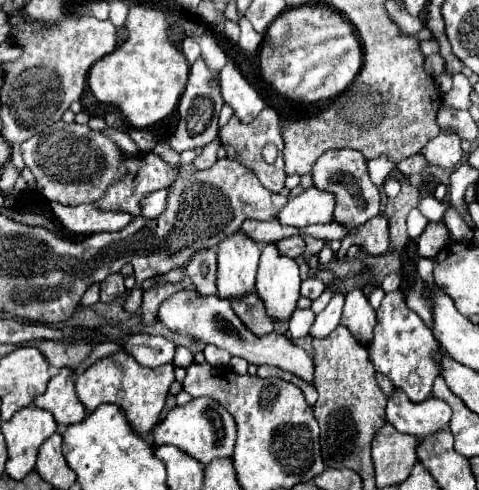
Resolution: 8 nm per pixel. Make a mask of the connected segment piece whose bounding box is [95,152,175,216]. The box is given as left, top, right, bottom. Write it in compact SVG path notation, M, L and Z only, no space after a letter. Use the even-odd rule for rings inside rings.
M153 152L141 154L139 158L125 160L129 174L119 182L113 184L101 200L95 204L103 210L123 210L131 216L141 214L141 200L161 188L169 188L171 180L175 180L175 168L163 162Z

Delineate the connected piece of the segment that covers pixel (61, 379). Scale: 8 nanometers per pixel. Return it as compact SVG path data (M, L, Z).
M69 368L59 370L59 374L49 380L47 392L43 396L37 396L33 406L51 412L55 422L61 426L71 426L85 418L85 408L77 400L75 378Z

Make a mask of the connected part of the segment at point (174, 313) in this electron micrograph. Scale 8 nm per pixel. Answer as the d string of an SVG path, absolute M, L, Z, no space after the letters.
M189 290L177 292L175 296L167 298L165 304L161 304L159 320L173 332L191 334L193 338L197 338L205 344L215 344L217 348L225 348L233 356L241 356L249 364L255 364L255 366L271 364L271 366L283 368L283 370L303 378L307 384L315 386L315 362L309 352L295 346L289 338L285 338L277 332L271 332L263 338L255 338L251 332L247 332L247 328L243 326L239 316L233 312L231 304L227 300L219 300L219 296L199 296L197 292L189 292Z

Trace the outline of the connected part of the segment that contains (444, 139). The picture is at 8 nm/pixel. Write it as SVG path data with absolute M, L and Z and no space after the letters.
M441 132L437 138L431 140L431 144L427 144L427 148L421 150L421 154L433 166L455 168L455 164L459 164L463 156L461 138L451 132Z

